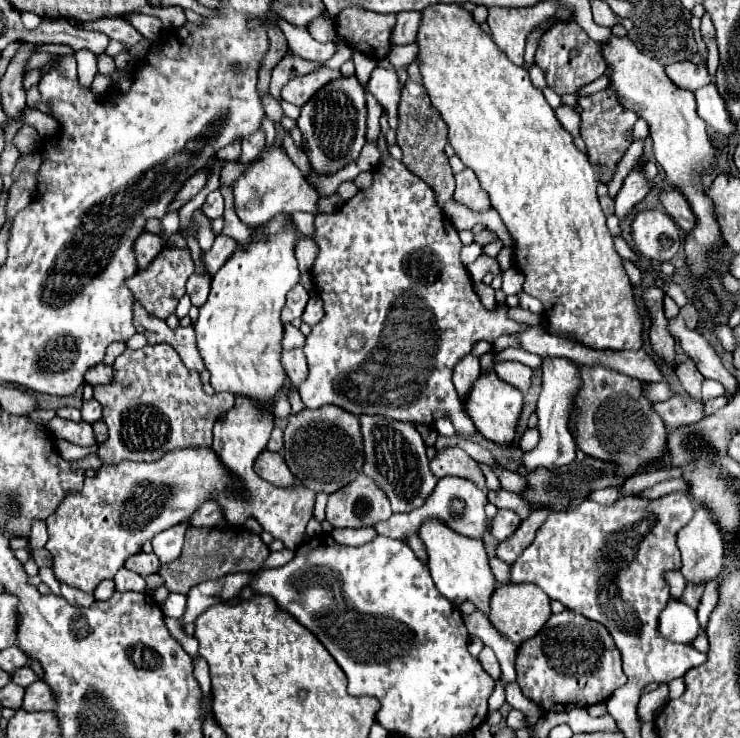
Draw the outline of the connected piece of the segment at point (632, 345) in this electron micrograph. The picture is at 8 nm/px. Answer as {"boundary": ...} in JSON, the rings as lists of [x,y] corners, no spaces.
{"boundary":[[[438,3],[438,5],[430,5],[420,13],[420,27],[416,33],[414,43],[418,45],[418,65],[420,65],[420,75],[424,81],[424,87],[430,95],[432,105],[440,111],[444,123],[448,125],[448,141],[454,147],[456,155],[462,159],[462,163],[466,167],[470,167],[480,183],[482,189],[490,195],[490,203],[492,207],[500,213],[506,229],[512,233],[514,237],[514,263],[516,267],[526,275],[524,281],[524,291],[536,299],[540,299],[546,307],[544,311],[544,321],[550,325],[550,329],[554,333],[562,333],[570,339],[576,339],[584,345],[590,347],[598,347],[598,349],[640,349],[642,347],[642,321],[636,313],[636,303],[632,297],[632,285],[628,281],[628,275],[622,267],[622,257],[614,251],[614,243],[612,243],[612,235],[606,227],[606,215],[598,203],[598,195],[596,195],[596,175],[594,169],[588,161],[588,157],[574,145],[572,135],[560,125],[560,121],[556,119],[552,107],[546,103],[544,95],[540,89],[536,89],[528,77],[528,71],[522,67],[516,67],[514,63],[510,63],[510,59],[502,53],[500,47],[496,47],[494,39],[484,33],[480,29],[480,25],[474,21],[472,13],[468,13],[462,5],[458,3]]]}

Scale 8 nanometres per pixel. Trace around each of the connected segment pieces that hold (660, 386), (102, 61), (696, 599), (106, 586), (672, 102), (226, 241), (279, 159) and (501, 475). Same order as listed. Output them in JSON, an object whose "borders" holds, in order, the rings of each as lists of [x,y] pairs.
{"borders":[[[[658,381],[658,383],[646,383],[646,387],[642,387],[642,391],[646,393],[646,399],[650,401],[664,401],[672,395],[672,389],[668,387],[668,383]]],[[[102,53],[97,58],[98,72],[106,77],[110,77],[114,71],[116,71],[116,65],[114,65],[114,59],[105,53]]],[[[686,583],[686,589],[684,589],[684,593],[678,597],[678,601],[680,603],[686,603],[688,607],[692,607],[692,609],[696,609],[698,607],[698,603],[700,603],[700,599],[702,599],[702,591],[704,591],[704,583]]],[[[112,579],[102,581],[102,583],[96,587],[96,591],[94,591],[94,595],[96,595],[98,601],[106,601],[106,599],[110,599],[112,593],[114,593],[114,581],[112,581]]],[[[612,35],[606,43],[600,45],[600,55],[606,61],[606,75],[610,79],[608,89],[612,89],[624,109],[634,111],[640,119],[644,119],[650,127],[650,137],[654,141],[654,157],[658,165],[666,171],[668,179],[682,189],[690,207],[698,215],[698,223],[690,235],[686,235],[686,257],[690,261],[692,273],[696,279],[706,275],[706,255],[712,251],[714,245],[724,245],[720,227],[714,219],[712,203],[708,201],[706,193],[700,189],[700,173],[712,161],[714,149],[708,143],[706,123],[696,113],[696,99],[692,91],[682,91],[674,87],[664,73],[664,67],[644,55],[630,37],[616,37]]],[[[218,235],[218,239],[214,241],[214,245],[212,245],[212,249],[210,251],[202,251],[202,255],[200,255],[200,261],[202,261],[202,265],[206,267],[206,271],[210,273],[210,275],[214,275],[224,263],[226,263],[226,259],[232,255],[232,251],[236,249],[236,241],[232,239],[232,237],[228,237],[228,235]]],[[[272,147],[270,153],[260,153],[256,163],[234,183],[232,189],[234,189],[236,213],[248,227],[258,227],[258,225],[270,221],[278,213],[288,215],[288,213],[302,211],[302,213],[320,215],[318,191],[308,185],[302,171],[278,147]]],[[[494,463],[492,471],[496,473],[496,477],[500,479],[500,483],[502,483],[504,489],[508,489],[508,491],[520,491],[520,489],[524,489],[524,479],[518,477],[514,471],[502,467],[500,463]]]]}

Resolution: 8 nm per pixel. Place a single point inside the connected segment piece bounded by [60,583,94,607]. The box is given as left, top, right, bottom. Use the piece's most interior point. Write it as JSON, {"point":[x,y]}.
{"point":[73,595]}

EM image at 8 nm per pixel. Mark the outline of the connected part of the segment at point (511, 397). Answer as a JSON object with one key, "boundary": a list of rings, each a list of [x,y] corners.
{"boundary":[[[494,369],[484,371],[472,385],[468,397],[466,397],[466,411],[470,415],[470,419],[474,421],[474,425],[478,427],[478,431],[486,437],[492,439],[500,445],[508,445],[514,441],[516,437],[516,425],[518,425],[518,417],[522,411],[522,393],[512,387],[510,383],[506,383],[496,375]]]}

